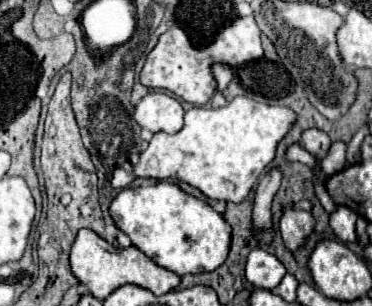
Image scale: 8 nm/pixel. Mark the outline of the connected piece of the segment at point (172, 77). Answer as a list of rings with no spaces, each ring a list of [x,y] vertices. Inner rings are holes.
[[[254,16],[236,18],[230,24],[226,24],[216,38],[206,46],[192,44],[190,36],[184,32],[180,24],[174,24],[168,28],[158,44],[152,48],[152,52],[146,56],[144,68],[140,72],[140,84],[152,90],[170,90],[172,94],[180,96],[182,100],[204,106],[210,102],[210,98],[216,92],[216,78],[214,78],[214,66],[226,64],[226,66],[242,66],[246,62],[254,62],[262,58],[262,32],[254,20]]]

